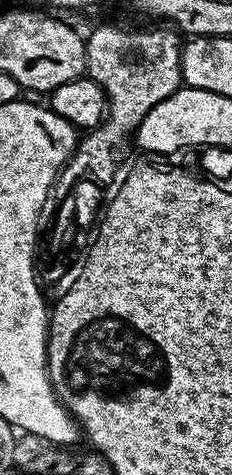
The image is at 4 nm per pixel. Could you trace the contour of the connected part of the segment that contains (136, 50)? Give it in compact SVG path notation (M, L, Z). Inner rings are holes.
M105 24L88 35L85 43L86 75L105 90L106 115L101 125L82 137L79 147L69 158L67 172L62 173L62 181L57 187L58 199L70 195L74 186L70 178L73 176L113 182L120 173L119 163L129 154L128 148L122 145L128 138L130 141L155 104L182 87L182 37L170 27L158 27L131 30Z

